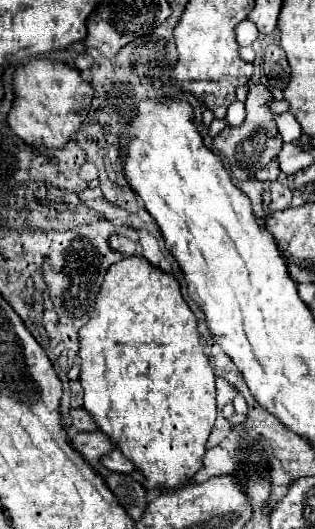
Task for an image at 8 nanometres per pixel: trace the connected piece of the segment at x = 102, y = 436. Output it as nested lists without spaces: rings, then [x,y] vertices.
[[[101,430],[95,432],[79,432],[73,440],[71,440],[73,448],[77,448],[77,452],[83,454],[83,458],[93,466],[93,468],[101,468],[101,458],[107,456],[111,450],[115,450],[115,444],[109,440],[109,436]]]

